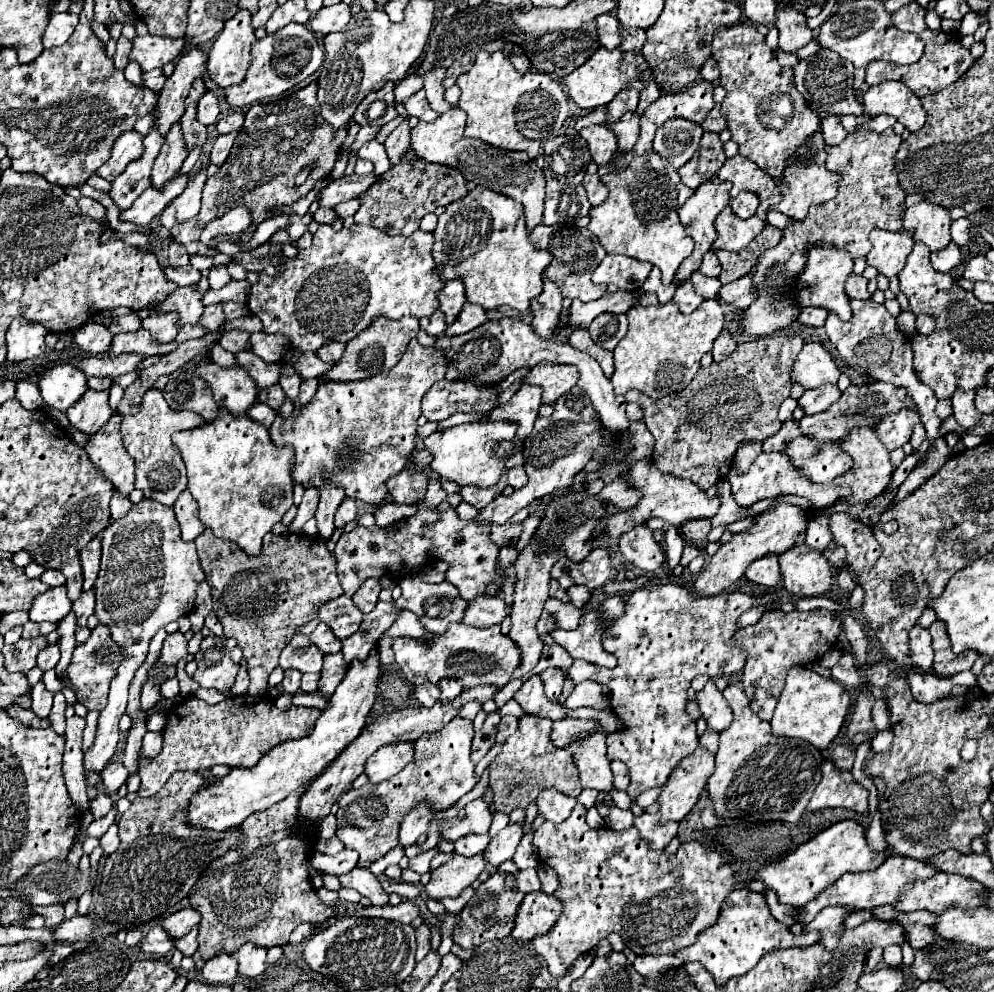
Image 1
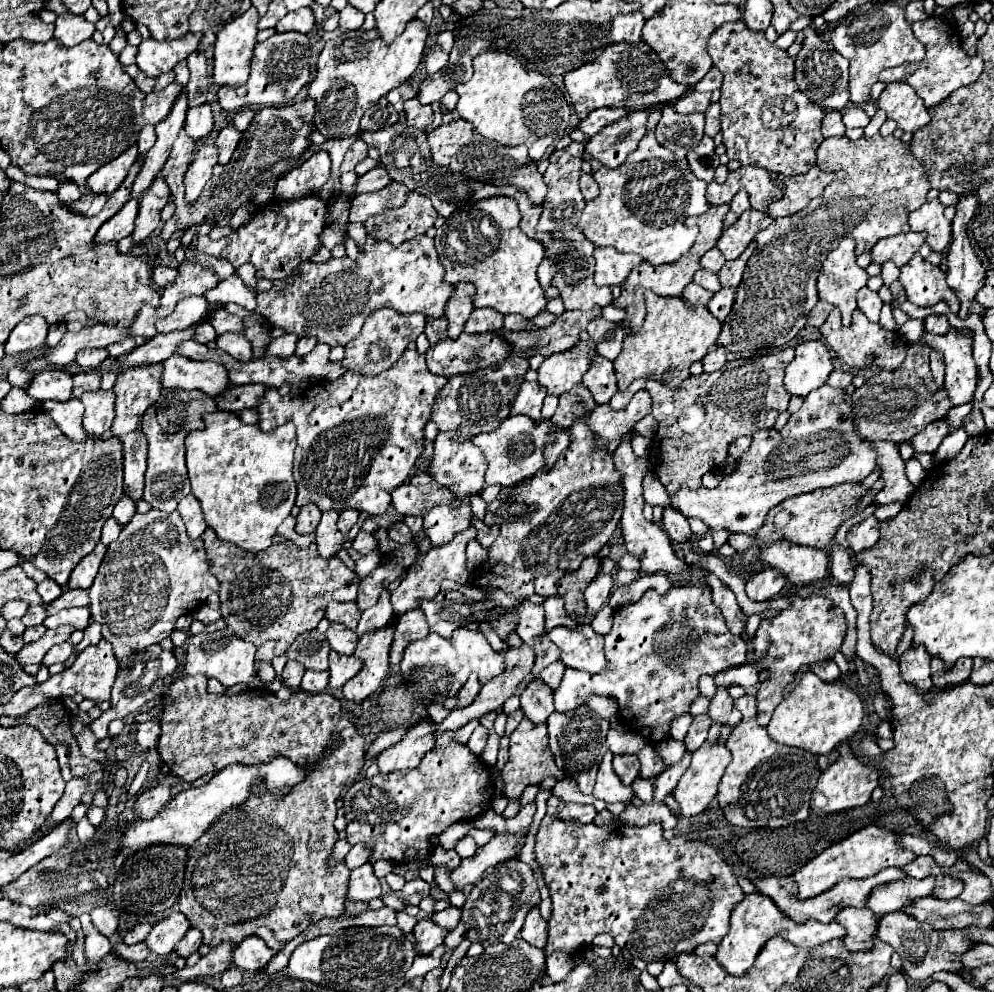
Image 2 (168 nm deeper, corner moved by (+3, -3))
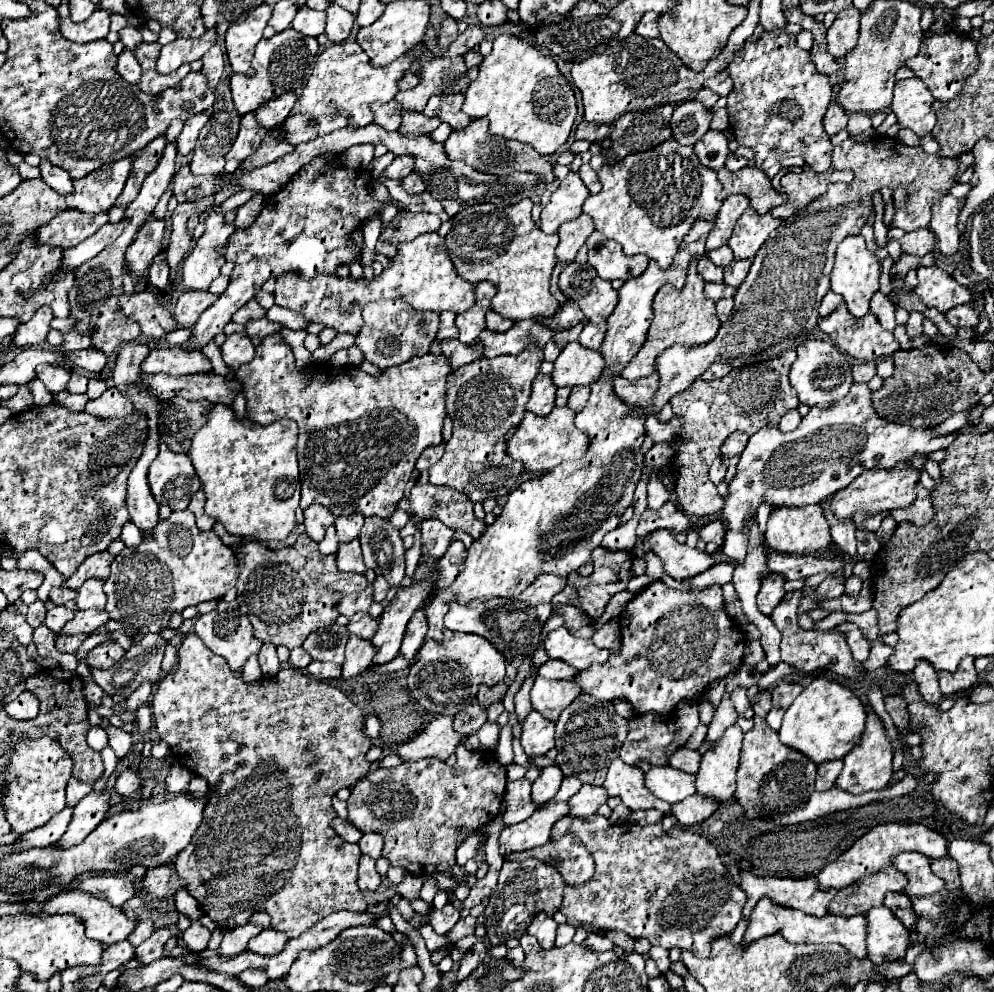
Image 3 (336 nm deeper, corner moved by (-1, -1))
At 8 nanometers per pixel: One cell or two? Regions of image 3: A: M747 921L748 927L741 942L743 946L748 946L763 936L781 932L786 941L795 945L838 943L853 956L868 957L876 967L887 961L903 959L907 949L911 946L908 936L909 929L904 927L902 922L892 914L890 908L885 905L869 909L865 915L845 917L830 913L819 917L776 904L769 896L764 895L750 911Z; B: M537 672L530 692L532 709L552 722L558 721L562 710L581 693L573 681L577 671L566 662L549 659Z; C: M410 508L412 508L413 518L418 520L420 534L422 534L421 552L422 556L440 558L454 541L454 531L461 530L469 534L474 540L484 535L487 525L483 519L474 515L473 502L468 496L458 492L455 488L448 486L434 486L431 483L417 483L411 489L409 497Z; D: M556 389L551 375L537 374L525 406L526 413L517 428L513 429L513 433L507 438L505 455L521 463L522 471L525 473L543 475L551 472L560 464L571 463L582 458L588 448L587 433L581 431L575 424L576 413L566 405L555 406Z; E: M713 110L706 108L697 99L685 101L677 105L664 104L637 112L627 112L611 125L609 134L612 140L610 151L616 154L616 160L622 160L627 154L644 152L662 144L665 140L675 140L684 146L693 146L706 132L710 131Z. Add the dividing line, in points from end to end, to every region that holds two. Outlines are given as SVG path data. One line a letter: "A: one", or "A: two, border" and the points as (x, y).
A: two, border (865, 915), (866, 937), (864, 950), (867, 956)
B: two, border (538, 675), (548, 679), (572, 679)
C: two, border (418, 520), (423, 517), (435, 517), (455, 529)
D: two, border (555, 406), (546, 415), (542, 416), (534, 414), (529, 410), (526, 411)
E: two, border (675, 105), (668, 121), (672, 138)

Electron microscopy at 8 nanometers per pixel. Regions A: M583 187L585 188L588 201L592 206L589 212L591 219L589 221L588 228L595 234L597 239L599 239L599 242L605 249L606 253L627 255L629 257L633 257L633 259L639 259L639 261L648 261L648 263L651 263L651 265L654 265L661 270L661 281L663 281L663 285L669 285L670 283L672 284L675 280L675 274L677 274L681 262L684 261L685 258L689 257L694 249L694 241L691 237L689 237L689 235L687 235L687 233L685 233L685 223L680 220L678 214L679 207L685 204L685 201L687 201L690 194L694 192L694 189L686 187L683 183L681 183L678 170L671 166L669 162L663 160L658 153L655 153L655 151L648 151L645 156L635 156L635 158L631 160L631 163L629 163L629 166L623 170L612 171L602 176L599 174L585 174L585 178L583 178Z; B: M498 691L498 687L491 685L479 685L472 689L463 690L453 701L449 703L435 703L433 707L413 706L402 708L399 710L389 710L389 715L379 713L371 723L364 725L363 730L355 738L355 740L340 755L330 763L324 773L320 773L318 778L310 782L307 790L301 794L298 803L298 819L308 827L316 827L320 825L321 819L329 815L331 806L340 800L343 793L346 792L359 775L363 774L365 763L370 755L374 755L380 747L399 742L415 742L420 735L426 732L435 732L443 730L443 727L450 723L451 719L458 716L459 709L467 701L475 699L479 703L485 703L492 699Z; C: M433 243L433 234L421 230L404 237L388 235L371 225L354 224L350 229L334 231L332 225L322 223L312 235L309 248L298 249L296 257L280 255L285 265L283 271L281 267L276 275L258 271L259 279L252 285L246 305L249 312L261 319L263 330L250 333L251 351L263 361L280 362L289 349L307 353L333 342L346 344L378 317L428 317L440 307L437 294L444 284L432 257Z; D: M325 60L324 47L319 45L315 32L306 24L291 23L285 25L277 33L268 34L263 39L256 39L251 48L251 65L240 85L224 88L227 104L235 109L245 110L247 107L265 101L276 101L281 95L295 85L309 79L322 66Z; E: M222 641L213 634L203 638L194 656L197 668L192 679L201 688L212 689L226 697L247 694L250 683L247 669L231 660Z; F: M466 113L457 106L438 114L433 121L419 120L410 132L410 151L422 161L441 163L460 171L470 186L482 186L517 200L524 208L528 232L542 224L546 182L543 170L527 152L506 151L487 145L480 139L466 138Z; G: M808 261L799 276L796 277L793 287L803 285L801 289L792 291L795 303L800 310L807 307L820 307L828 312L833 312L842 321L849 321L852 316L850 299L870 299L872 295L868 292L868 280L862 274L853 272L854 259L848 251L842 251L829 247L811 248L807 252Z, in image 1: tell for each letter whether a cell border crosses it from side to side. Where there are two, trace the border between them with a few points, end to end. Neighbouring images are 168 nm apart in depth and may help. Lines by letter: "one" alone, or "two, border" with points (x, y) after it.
A: two, border (600, 176), (600, 180), (607, 187), (607, 195), (599, 204), (592, 207)
B: one
C: two, border (261, 332), (282, 334), (288, 341), (290, 348)
D: one
E: two, border (241, 665), (235, 675), (231, 694)
F: one
G: two, border (852, 272), (843, 283), (844, 292), (850, 298)

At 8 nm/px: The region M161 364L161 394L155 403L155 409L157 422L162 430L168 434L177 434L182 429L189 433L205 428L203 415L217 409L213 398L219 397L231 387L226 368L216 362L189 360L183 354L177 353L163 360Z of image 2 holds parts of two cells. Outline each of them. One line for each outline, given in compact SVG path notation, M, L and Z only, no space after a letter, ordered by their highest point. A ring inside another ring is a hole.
M175 353L161 364L163 388L200 390L213 399L231 387L226 368L216 362L189 360L183 354Z
M161 387L160 391L160 397L155 403L156 419L162 430L168 434L177 434L182 429L189 433L196 429L205 428L203 415L215 412L217 409L214 400L200 390L188 391Z

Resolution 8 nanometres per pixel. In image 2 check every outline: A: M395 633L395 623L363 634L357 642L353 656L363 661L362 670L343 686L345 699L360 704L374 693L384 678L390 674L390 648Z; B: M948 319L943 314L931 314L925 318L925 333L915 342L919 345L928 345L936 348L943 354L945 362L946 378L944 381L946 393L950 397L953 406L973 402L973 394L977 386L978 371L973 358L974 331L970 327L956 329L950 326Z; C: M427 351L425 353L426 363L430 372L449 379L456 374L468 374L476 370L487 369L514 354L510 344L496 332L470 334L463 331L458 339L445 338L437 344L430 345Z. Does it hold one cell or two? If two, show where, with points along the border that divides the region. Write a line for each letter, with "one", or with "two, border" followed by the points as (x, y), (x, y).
A: one
B: two, border (950, 326), (947, 332), (942, 334), (925, 332)
C: one

